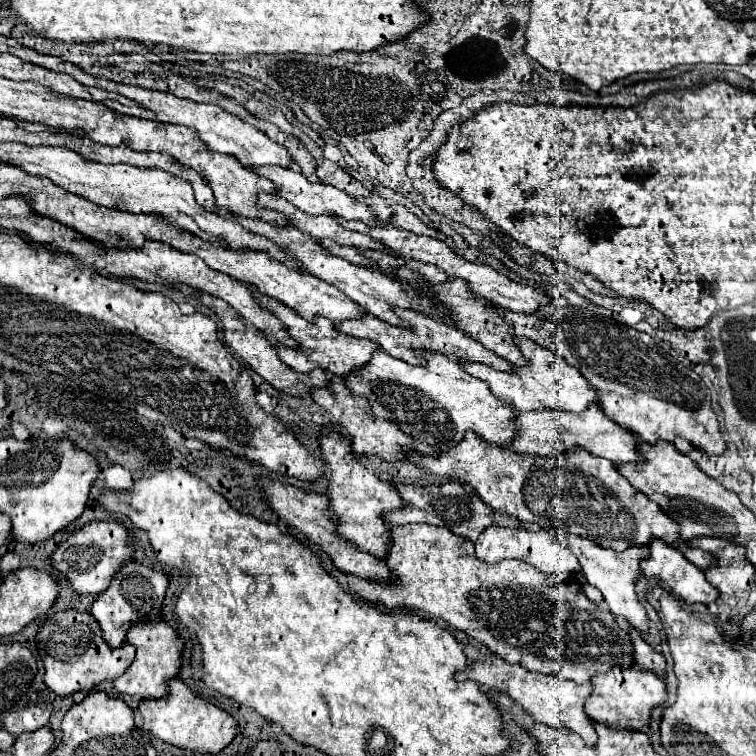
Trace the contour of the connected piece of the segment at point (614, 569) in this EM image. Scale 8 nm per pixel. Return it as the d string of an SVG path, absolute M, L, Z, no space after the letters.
M569 535L569 545L571 545L571 551L575 553L575 557L577 557L579 563L581 563L581 569L583 569L587 581L603 593L603 599L607 601L609 611L611 611L613 615L625 617L627 623L629 623L633 629L637 629L637 631L641 631L641 633L647 633L647 631L649 631L649 619L647 619L645 607L639 603L639 597L637 597L637 593L635 593L635 583L639 581L639 575L641 575L639 563L649 557L649 549L647 549L647 547L629 547L627 551L617 553L617 551L601 549L601 547L599 547L597 543L593 543L591 539L575 537L575 535Z

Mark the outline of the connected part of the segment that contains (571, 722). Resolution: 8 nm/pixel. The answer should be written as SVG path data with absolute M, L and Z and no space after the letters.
M479 655L479 657L475 657L473 663L465 671L459 671L455 675L455 679L459 679L459 681L473 679L481 687L491 687L491 689L509 693L509 697L517 705L521 705L525 711L529 711L537 721L547 723L547 725L555 725L555 727L567 727L567 729L579 733L587 747L595 747L595 743L597 743L595 727L593 727L591 719L585 715L585 709L583 709L585 701L589 699L589 695L593 691L591 683L577 685L577 683L567 681L559 675L531 673L531 671L523 669L521 665L511 665L503 659L499 659L497 655Z

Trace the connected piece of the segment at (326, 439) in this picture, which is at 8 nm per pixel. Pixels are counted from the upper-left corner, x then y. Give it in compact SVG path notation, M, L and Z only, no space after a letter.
M339 433L321 435L321 451L331 471L331 487L327 497L331 501L331 515L339 519L339 535L343 535L347 541L353 541L361 551L377 555L379 559L387 559L391 529L383 519L383 513L403 507L399 491L389 481L379 479L371 469L359 463L351 449L351 441L343 439Z

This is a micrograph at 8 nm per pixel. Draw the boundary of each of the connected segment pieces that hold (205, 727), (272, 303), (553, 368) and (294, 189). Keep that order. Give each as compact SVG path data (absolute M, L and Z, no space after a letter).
M171 679L171 689L161 699L141 701L139 711L143 715L143 731L159 737L181 749L191 749L199 753L219 753L237 735L237 721L223 709L195 695L181 679Z
M251 289L253 297L259 301L261 307L267 307L269 311L273 311L275 315L279 315L279 319L287 325L287 329L291 331L289 335L297 341L297 345L301 347L299 349L289 349L289 347L277 347L279 349L279 359L283 363L287 363L289 367L293 367L293 371L299 371L299 373L311 373L315 367L321 367L323 371L331 373L331 375L337 375L337 377L347 377L351 373L355 373L357 369L361 369L365 363L369 363L371 355L375 351L379 351L381 347L369 339L357 339L357 337L351 337L351 335L345 335L341 331L337 331L337 327L325 319L325 317L315 317L317 323L309 323L305 319L301 319L299 315L295 315L295 311L291 311L289 307L283 307L283 303L275 301L275 299L267 299L267 295L261 295L259 291Z
M515 339L515 343L519 345L521 353L525 355L525 359L529 361L527 367L515 367L517 371L511 373L503 373L503 371L495 371L489 365L481 365L481 363L461 363L463 369L467 369L467 373L485 379L489 383L489 387L493 389L493 393L511 403L517 411L541 411L541 409L555 409L555 411L571 411L571 413L581 413L585 411L591 403L599 401L599 393L595 391L595 387L591 387L591 383L587 383L587 379L575 369L571 367L563 357L553 355L551 351L535 345L529 339Z
M267 165L267 167L253 169L253 173L271 179L277 185L277 189L279 189L279 197L291 201L295 207L299 207L301 211L305 211L309 215L333 215L333 217L341 217L341 219L357 219L357 221L363 221L363 223L383 223L381 219L377 219L377 213L369 205L365 205L365 203L349 197L347 193L335 189L333 185L311 183L299 171L283 169L279 165Z

